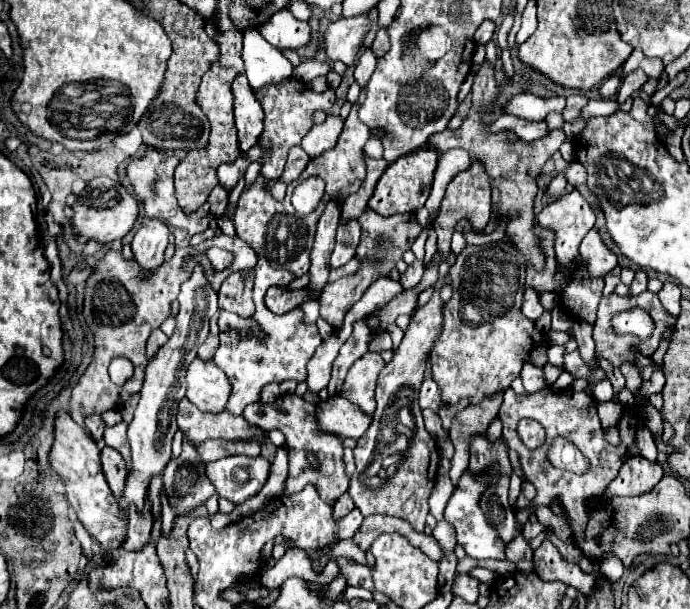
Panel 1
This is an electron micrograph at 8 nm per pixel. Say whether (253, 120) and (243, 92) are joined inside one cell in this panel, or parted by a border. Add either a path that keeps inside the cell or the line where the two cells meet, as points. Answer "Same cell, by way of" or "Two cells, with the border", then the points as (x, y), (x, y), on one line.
Same cell, by way of (248, 106)

